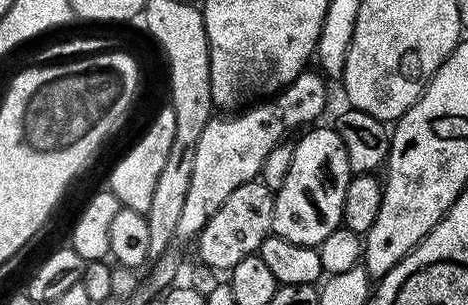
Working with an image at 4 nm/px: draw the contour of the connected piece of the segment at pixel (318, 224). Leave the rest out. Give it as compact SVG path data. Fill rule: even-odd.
M334 127L307 129L299 137L299 144L294 144L291 152L289 173L285 173L281 189L275 192L273 233L285 241L293 241L293 245L318 248L325 237L329 237L329 233L333 233L342 224L345 189L349 189L353 172L349 165L349 153L345 153L345 141L341 141Z

